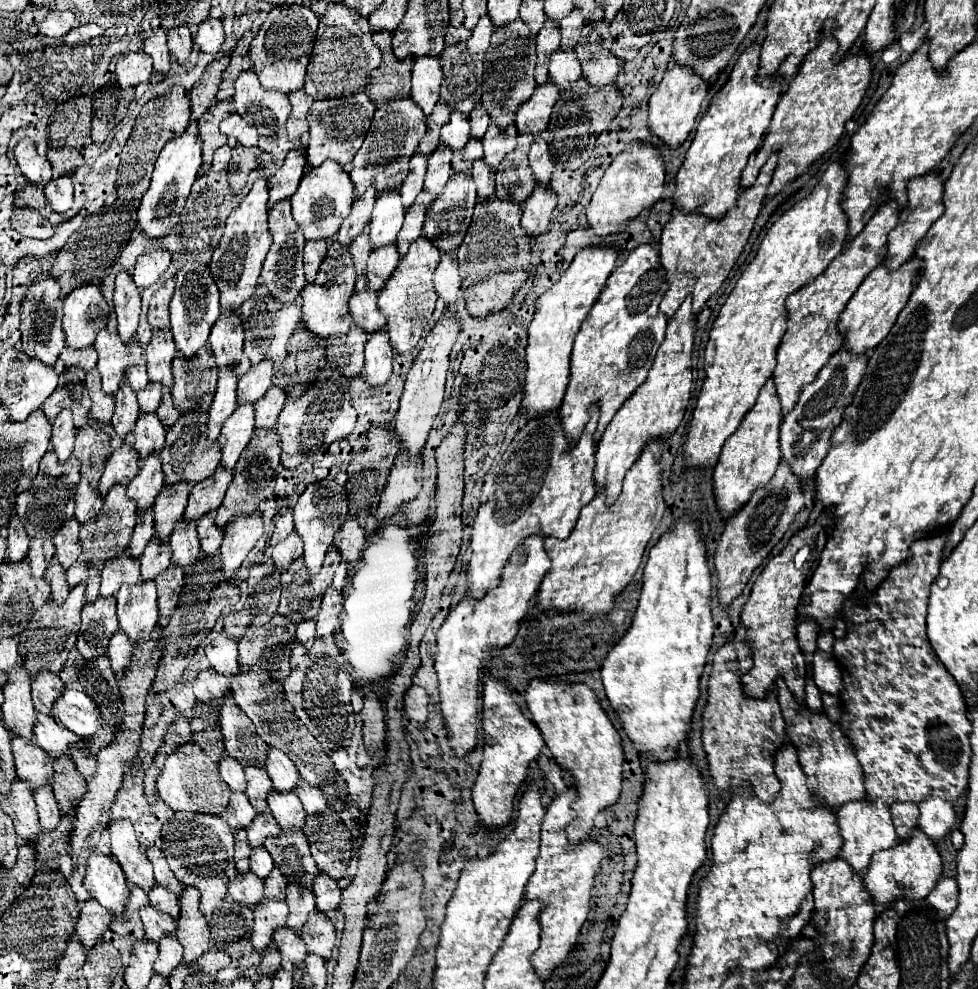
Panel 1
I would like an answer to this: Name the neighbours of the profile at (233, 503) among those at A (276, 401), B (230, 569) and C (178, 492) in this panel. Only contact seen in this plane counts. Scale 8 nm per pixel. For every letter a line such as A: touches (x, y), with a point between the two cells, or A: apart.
A: touches (265, 429)
B: touches (241, 515)
C: apart

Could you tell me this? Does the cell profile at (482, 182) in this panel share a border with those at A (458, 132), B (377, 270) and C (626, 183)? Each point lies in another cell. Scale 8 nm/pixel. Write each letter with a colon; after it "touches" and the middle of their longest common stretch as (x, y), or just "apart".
A: apart
B: apart
C: apart

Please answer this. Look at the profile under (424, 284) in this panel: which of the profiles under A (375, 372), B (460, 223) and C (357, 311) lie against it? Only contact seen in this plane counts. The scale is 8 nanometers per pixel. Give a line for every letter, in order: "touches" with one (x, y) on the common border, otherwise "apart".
A: touches (388, 340)
B: touches (432, 243)
C: touches (380, 311)

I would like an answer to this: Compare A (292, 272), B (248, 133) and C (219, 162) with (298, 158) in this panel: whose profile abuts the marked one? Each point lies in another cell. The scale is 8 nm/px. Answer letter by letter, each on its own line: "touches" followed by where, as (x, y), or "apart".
A: touches (279, 201)
B: apart
C: apart

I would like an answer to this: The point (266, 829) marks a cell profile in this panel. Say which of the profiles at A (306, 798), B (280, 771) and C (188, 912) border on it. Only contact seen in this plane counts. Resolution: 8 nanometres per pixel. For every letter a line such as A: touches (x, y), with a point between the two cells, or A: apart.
A: apart
B: apart
C: apart

